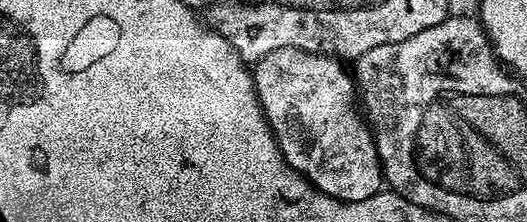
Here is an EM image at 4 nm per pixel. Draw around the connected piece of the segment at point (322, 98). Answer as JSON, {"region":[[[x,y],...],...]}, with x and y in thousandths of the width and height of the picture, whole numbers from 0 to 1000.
{"region":[[[537,216],[484,275],[478,360],[539,725],[611,874],[687,910],[732,829],[713,626],[685,491],[670,329],[634,252]]]}

